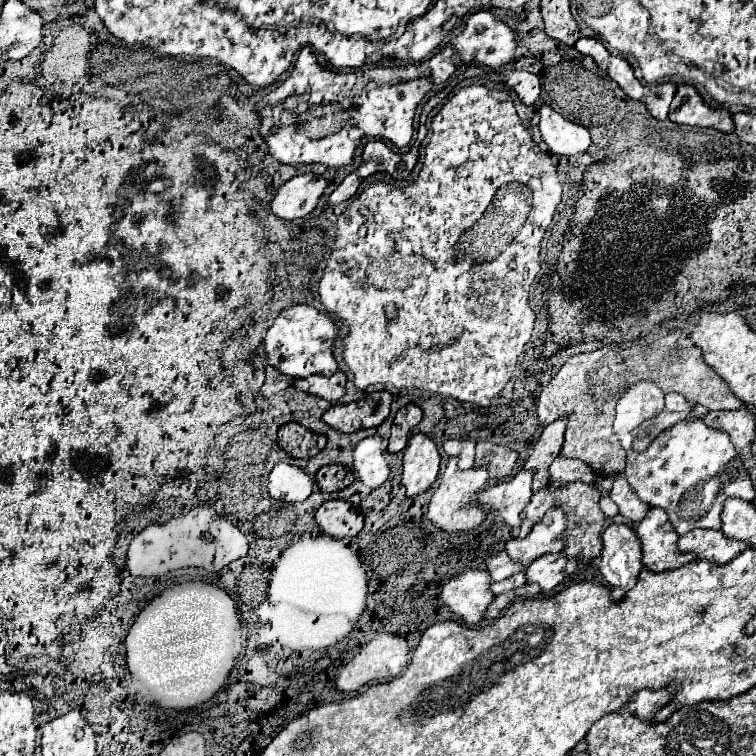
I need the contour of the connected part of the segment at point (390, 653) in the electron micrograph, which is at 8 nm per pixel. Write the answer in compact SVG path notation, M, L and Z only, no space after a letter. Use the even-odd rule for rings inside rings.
M378 633L370 643L366 643L360 649L358 655L354 655L346 665L342 665L342 669L336 677L336 689L344 691L344 693L352 693L370 683L392 681L408 665L408 659L410 659L410 651L408 651L408 643L404 637L390 635L390 633Z

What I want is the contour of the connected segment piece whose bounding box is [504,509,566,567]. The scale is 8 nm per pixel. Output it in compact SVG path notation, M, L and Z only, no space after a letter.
M558 509L548 511L528 533L524 539L508 539L504 543L504 551L508 557L522 567L528 567L534 559L546 555L546 553L560 553L564 543L562 543L562 533L566 527L564 513Z

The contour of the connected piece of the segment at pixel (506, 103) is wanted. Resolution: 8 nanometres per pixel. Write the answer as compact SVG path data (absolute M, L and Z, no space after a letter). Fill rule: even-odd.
M484 85L462 87L434 115L430 129L432 129L432 137L426 145L422 167L416 179L412 181L412 185L388 185L386 181L376 181L368 185L358 195L358 199L352 199L346 211L338 217L330 257L326 259L328 263L318 281L318 295L326 311L336 319L336 323L348 327L348 333L342 337L342 357L344 357L344 363L354 373L354 385L360 391L364 391L370 385L380 385L380 383L392 385L396 389L416 387L416 389L440 393L444 397L454 397L458 401L470 401L474 405L486 407L490 405L490 399L496 397L502 391L502 387L508 383L508 379L512 377L516 359L532 335L536 317L528 305L528 289L540 271L540 243L560 203L562 185L558 181L552 159L532 141L530 131L522 125L508 91L496 91Z

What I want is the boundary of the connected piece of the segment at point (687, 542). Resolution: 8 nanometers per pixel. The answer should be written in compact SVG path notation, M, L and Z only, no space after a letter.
M692 529L678 539L678 549L682 553L694 553L700 561L712 561L724 565L744 551L744 543L726 539L720 531L712 529Z

